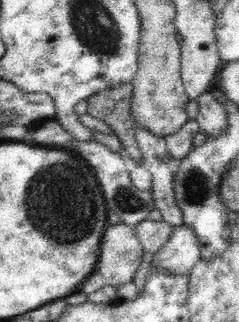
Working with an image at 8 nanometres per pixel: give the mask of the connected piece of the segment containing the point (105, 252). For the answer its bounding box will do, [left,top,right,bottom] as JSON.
[95,224,143,289]

